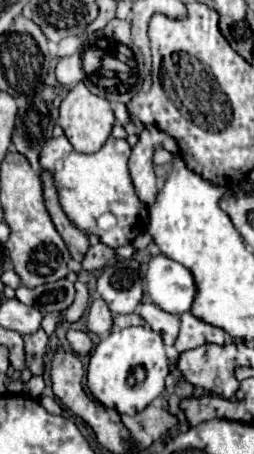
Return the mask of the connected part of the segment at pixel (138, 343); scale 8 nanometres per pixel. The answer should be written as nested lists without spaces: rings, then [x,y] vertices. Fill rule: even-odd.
[[[146,326],[136,328],[116,328],[112,330],[90,354],[88,364],[88,388],[96,400],[104,406],[118,410],[120,414],[136,414],[144,410],[156,396],[164,392],[164,380],[170,372],[166,350],[160,334]],[[136,368],[144,368],[144,378],[136,378]]]

